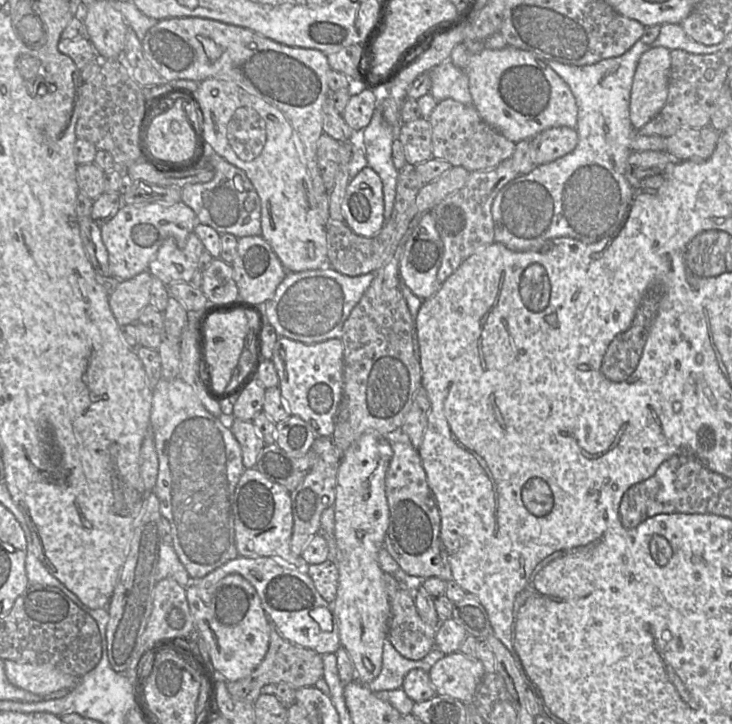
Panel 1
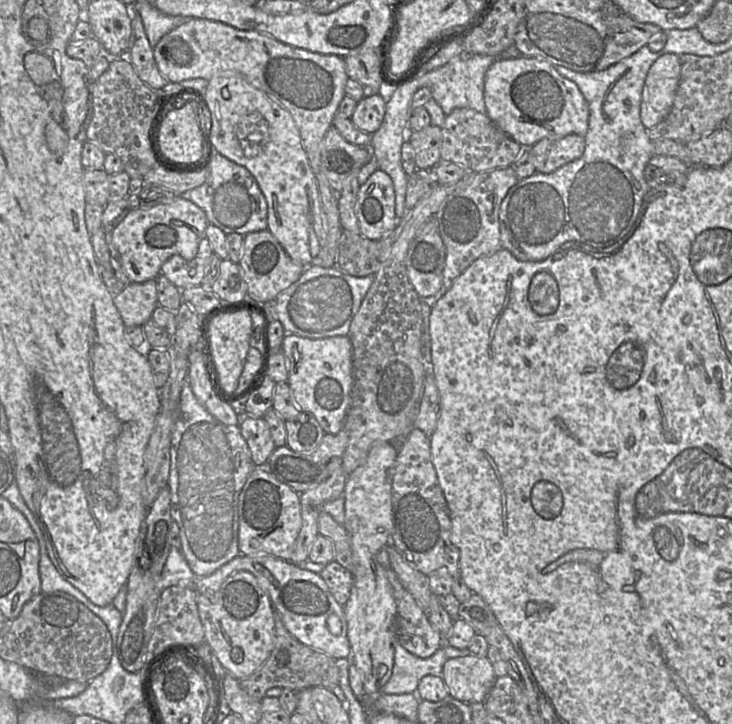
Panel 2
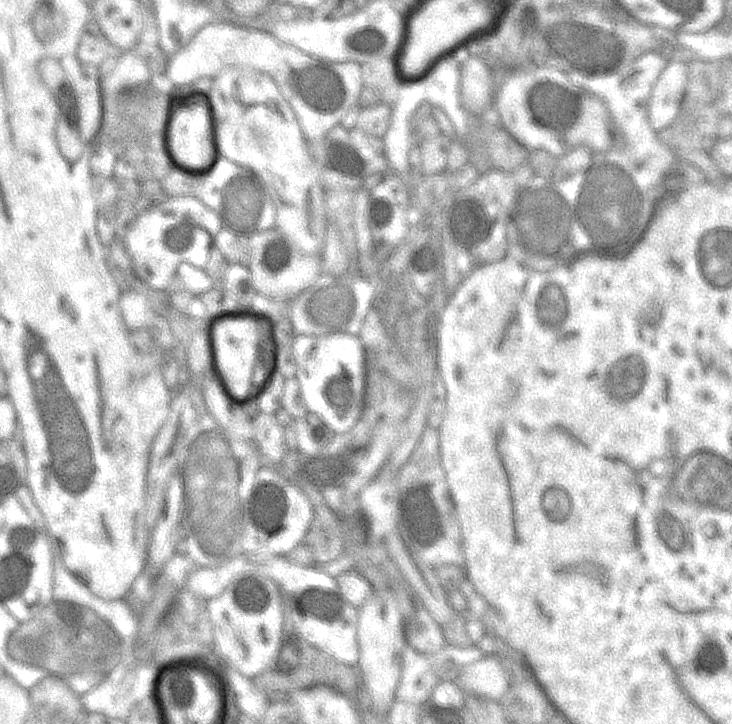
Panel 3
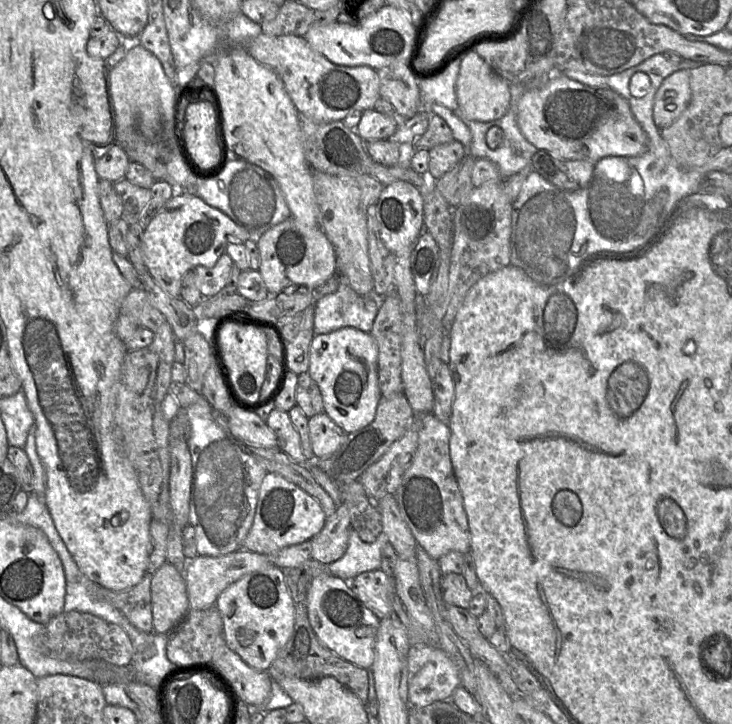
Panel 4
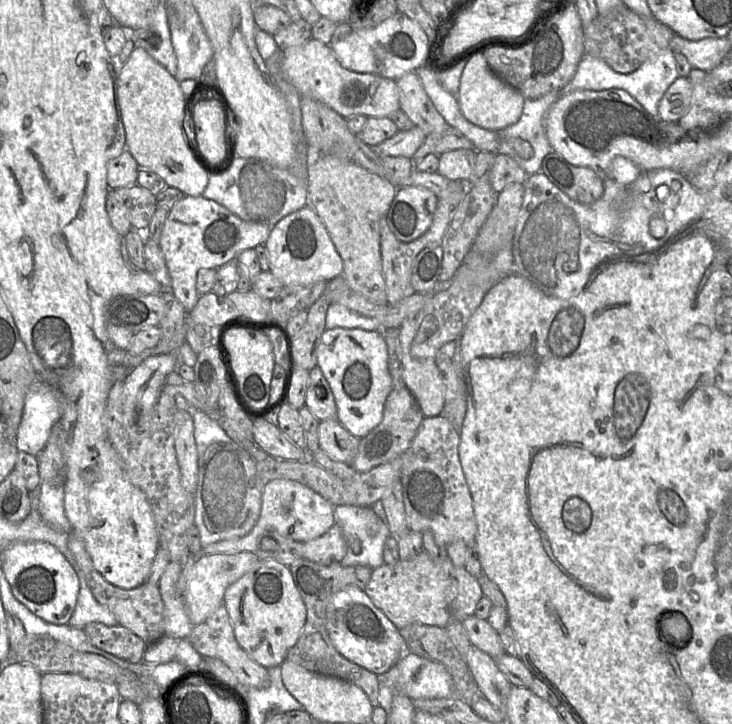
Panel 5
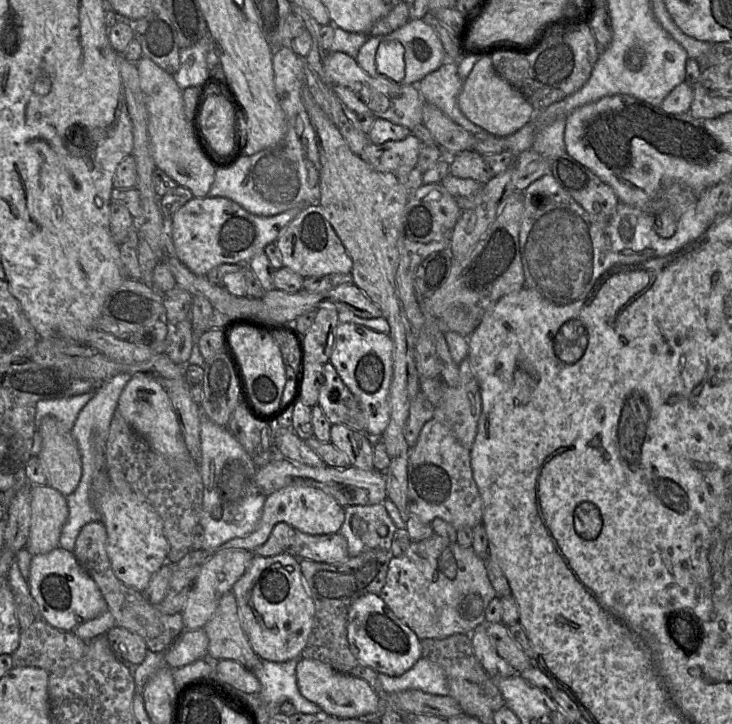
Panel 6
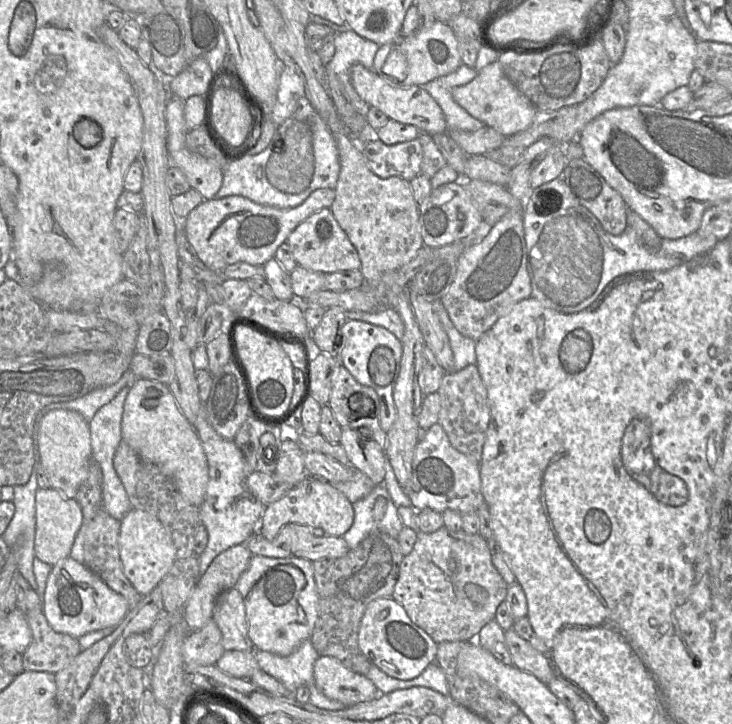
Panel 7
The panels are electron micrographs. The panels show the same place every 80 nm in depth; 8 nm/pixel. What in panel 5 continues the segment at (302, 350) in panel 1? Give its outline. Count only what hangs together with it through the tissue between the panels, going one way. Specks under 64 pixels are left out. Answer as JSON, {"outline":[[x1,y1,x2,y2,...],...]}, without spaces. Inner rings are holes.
{"outline":[[359,328,325,330,317,347,317,367,329,383,336,403,336,419,351,434,362,438,383,419,385,401,392,389,388,348,381,331]]}

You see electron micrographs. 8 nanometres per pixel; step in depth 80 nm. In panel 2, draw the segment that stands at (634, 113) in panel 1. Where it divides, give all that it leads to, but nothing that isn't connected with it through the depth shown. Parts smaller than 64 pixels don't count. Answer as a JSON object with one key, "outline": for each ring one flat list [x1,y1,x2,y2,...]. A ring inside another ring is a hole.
{"outline":[[662,52,651,65,643,86,640,107,641,121,652,129,670,113,679,84,679,55]]}

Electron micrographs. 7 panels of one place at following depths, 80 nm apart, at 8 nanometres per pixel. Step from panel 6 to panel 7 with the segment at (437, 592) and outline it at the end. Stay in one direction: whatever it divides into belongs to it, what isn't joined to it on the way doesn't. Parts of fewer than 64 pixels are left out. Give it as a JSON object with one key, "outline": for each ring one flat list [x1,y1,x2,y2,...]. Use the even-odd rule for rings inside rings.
{"outline":[[444,526,432,533,417,533,413,550,400,564,391,598,402,605,412,622,437,643,475,640,480,630,495,618,509,587,492,562,488,542,479,533,467,534,462,529,451,531]]}

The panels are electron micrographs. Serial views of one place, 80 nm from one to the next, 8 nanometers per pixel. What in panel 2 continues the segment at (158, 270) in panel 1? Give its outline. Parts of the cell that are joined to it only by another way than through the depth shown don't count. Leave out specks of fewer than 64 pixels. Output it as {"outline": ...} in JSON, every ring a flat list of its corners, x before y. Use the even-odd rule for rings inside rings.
{"outline":[[207,238,199,242,198,251,192,260,172,255,161,266,160,274,179,289,201,286,206,275,206,267,213,250]]}

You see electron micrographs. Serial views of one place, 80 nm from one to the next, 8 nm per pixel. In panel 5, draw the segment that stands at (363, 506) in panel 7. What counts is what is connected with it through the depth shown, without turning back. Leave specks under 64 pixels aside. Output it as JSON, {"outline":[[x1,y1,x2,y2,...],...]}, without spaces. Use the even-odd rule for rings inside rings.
{"outline":[[334,506,334,517,347,543,347,552,340,564,380,567,384,563,385,542,391,533,374,507]]}

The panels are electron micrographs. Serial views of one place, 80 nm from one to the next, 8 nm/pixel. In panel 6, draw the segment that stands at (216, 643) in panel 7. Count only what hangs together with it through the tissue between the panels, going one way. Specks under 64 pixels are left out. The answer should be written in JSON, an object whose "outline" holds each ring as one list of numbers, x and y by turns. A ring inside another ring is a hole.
{"outline":[[203,628,185,630,163,654,164,665,174,669,207,657,209,639]]}

